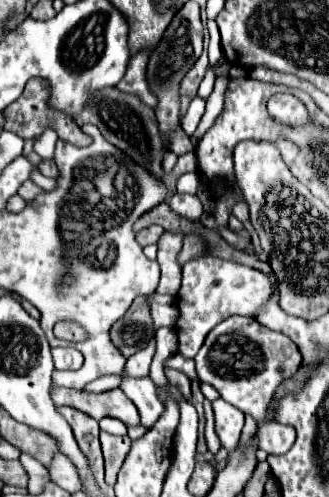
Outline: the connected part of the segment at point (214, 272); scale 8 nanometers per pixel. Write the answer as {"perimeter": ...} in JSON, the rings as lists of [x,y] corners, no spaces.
{"perimeter":[[[215,256],[191,260],[183,266],[183,284],[177,294],[177,308],[179,320],[175,324],[175,334],[179,340],[177,354],[185,358],[195,358],[199,352],[207,332],[217,326],[221,320],[233,314],[253,316],[271,296],[271,282],[269,278],[249,266],[221,260]]]}

